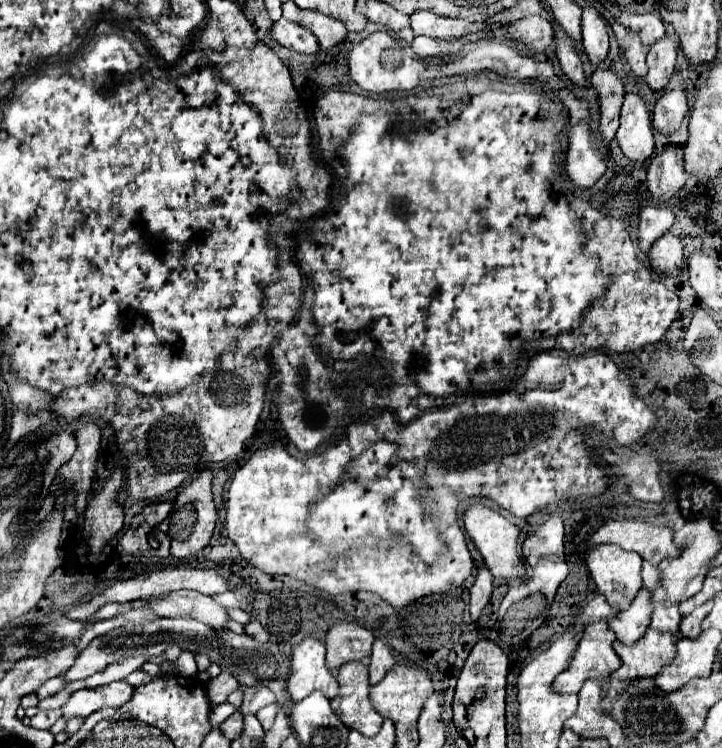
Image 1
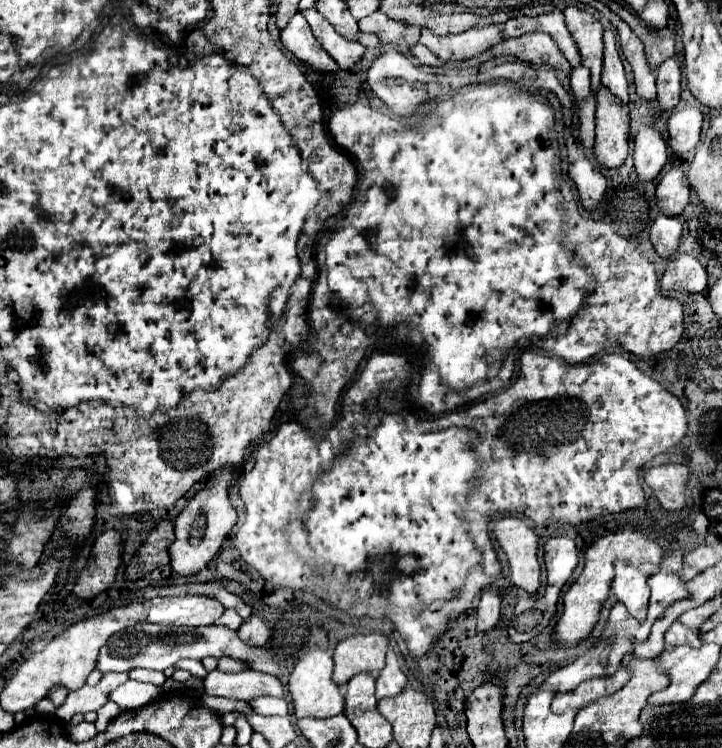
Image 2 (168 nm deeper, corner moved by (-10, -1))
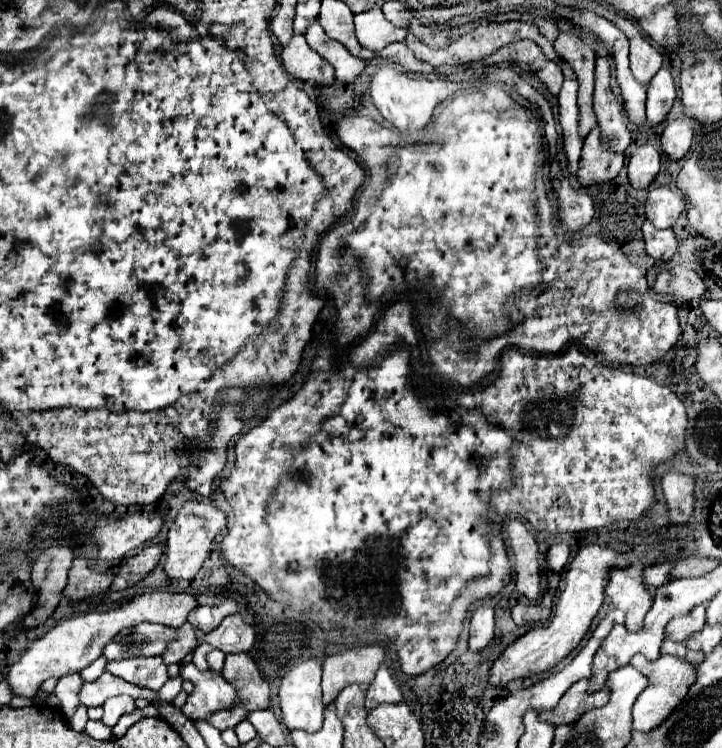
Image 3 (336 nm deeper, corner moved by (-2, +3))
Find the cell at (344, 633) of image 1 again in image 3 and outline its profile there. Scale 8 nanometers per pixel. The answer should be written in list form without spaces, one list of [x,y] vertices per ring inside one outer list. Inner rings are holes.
[[[379,644],[347,648],[327,656],[323,664],[323,704],[331,704],[351,682],[369,684],[383,658],[385,652]]]

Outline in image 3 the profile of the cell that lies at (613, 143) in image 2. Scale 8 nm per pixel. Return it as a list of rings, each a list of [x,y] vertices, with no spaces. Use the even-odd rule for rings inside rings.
[[[595,126],[583,144],[581,152],[581,162],[579,162],[579,182],[581,186],[591,186],[591,184],[601,184],[611,178],[615,178],[621,168],[623,168],[623,154],[609,152],[601,146],[601,132],[599,126]]]

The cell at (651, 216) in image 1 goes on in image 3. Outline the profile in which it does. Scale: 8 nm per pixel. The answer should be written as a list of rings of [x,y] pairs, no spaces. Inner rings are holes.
[[[649,220],[643,224],[643,238],[645,238],[645,250],[655,260],[669,260],[677,250],[677,240],[671,228],[659,230]]]

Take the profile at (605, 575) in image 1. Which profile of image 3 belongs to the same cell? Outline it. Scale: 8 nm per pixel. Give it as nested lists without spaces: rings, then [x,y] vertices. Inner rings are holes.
[[[615,568],[611,572],[609,584],[605,586],[605,594],[613,600],[613,604],[617,608],[621,608],[627,614],[627,620],[625,620],[627,630],[635,632],[635,630],[643,628],[645,614],[649,612],[649,608],[653,604],[653,598],[645,590],[643,582],[627,576],[625,570]]]

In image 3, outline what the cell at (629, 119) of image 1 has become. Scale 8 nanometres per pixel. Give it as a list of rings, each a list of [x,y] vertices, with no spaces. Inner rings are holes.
[[[651,144],[637,146],[627,164],[629,182],[635,188],[647,188],[659,172],[659,152]]]

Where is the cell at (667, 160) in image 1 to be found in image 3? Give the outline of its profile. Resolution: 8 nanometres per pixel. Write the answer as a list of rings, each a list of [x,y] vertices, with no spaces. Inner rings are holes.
[[[667,184],[653,186],[645,202],[645,216],[655,228],[673,228],[679,214],[685,210],[683,194]]]

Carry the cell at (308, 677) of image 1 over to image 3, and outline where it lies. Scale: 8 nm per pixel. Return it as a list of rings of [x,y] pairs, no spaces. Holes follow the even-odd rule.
[[[315,658],[295,662],[287,674],[281,680],[279,688],[279,700],[281,700],[281,712],[283,712],[283,724],[289,730],[307,730],[315,732],[319,726],[323,726],[323,700],[321,700],[321,662]]]

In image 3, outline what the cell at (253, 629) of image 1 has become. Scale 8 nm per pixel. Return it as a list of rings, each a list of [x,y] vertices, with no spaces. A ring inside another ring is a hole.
[[[241,614],[227,616],[213,632],[205,634],[203,640],[221,652],[249,652],[255,642],[255,632],[251,624],[247,624]]]

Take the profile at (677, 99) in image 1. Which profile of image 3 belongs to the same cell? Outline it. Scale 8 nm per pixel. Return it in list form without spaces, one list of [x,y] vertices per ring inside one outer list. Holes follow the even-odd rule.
[[[677,116],[677,118],[669,118],[667,126],[661,134],[661,148],[663,152],[677,160],[683,158],[689,152],[693,140],[693,120],[689,116]]]

